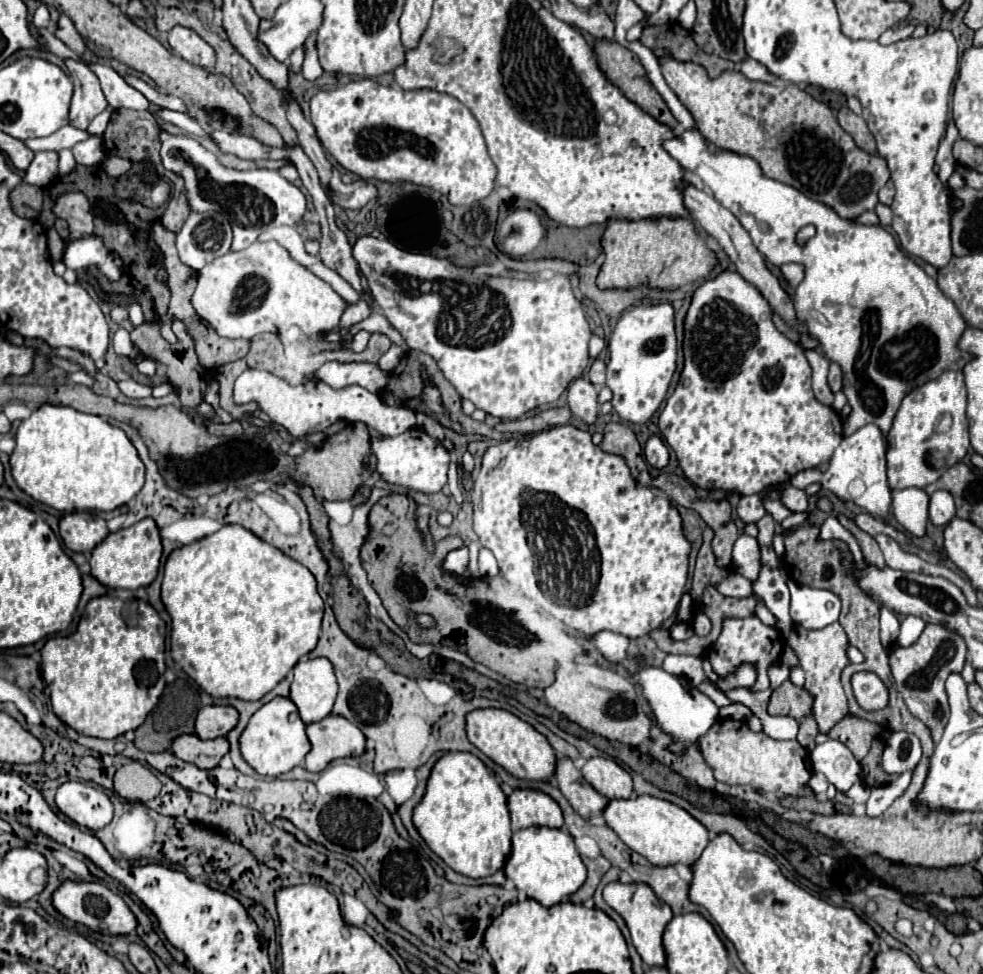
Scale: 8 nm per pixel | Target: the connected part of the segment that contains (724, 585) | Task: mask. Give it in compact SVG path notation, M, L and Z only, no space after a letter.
M733 572L727 580L723 580L721 584L717 584L717 590L723 594L723 596L735 596L735 598L743 598L743 596L751 596L751 582Z

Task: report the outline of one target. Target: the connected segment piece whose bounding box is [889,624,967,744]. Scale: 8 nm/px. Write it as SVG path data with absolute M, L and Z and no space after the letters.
M927 624L917 644L909 648L895 648L889 652L895 684L913 716L925 722L933 734L933 740L941 740L945 724L949 720L949 700L945 692L945 680L951 672L961 672L967 656L967 646L957 632L949 632L941 624Z

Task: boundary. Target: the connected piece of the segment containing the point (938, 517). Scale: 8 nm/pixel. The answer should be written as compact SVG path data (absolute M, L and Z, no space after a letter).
M937 490L929 502L929 518L935 526L945 526L955 516L955 502L947 490Z

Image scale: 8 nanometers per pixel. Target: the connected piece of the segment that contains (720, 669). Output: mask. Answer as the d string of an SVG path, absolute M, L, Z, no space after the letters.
M751 616L751 618L741 618L741 620L733 620L733 618L727 618L723 622L723 632L719 636L719 640L713 644L713 648L709 648L707 656L713 664L713 670L719 674L719 676L725 676L729 672L733 672L741 662L751 662L755 664L757 668L757 682L751 690L767 690L769 688L769 676L767 676L767 670L769 666L773 666L779 656L783 654L783 640L781 640L781 634L777 632L777 628L769 628L765 626L759 618Z

